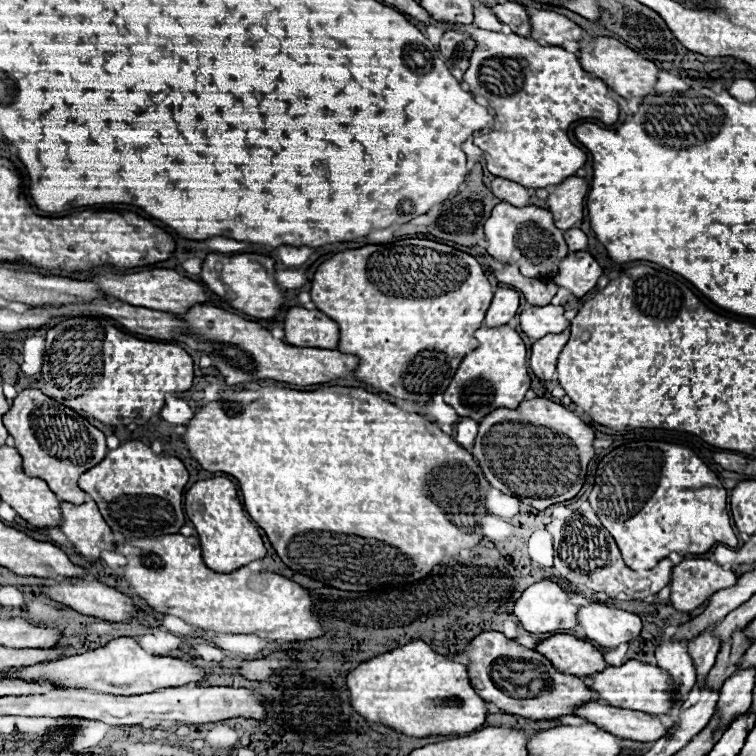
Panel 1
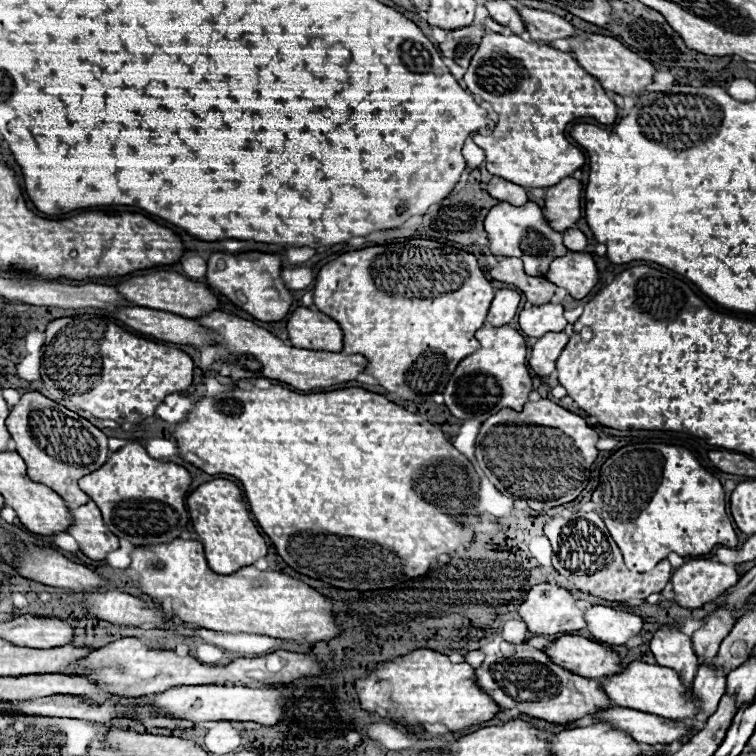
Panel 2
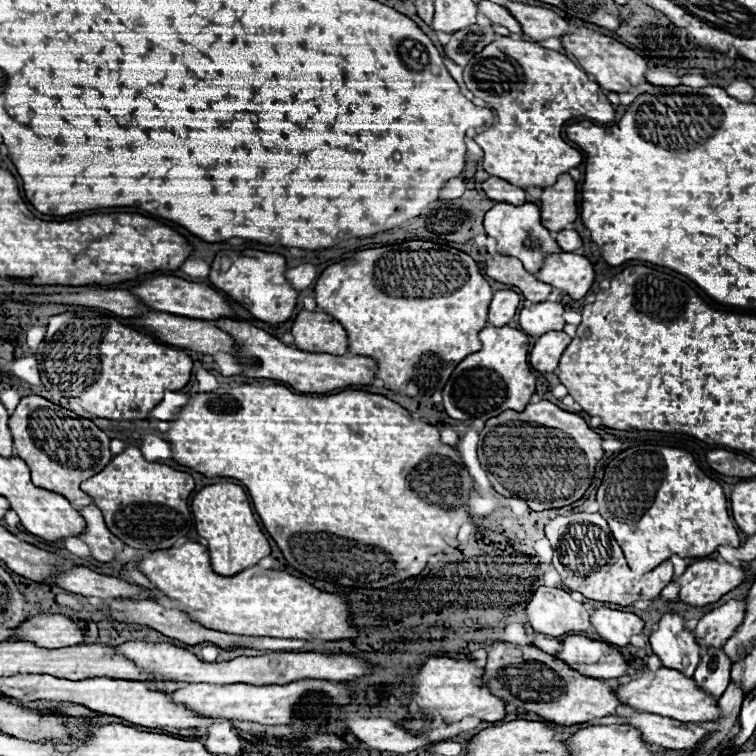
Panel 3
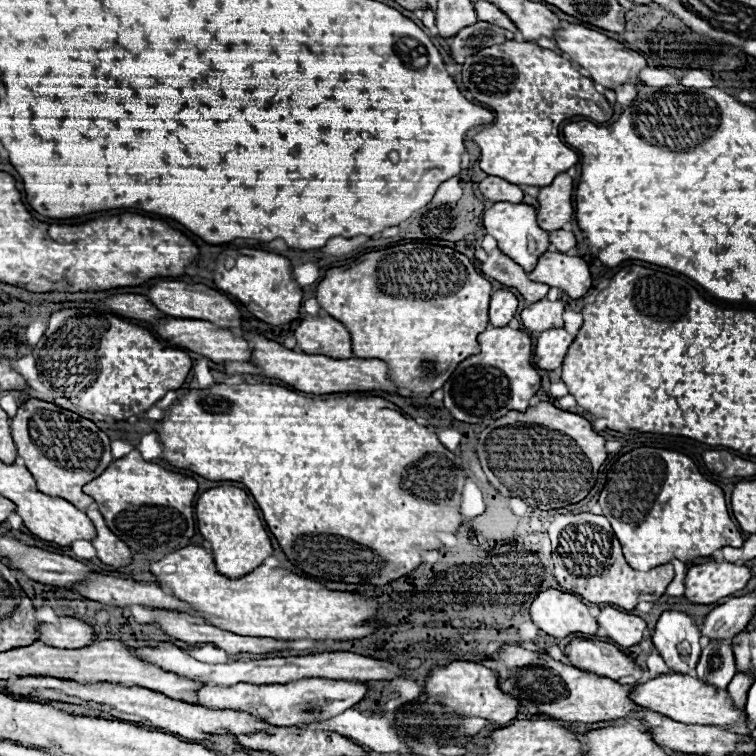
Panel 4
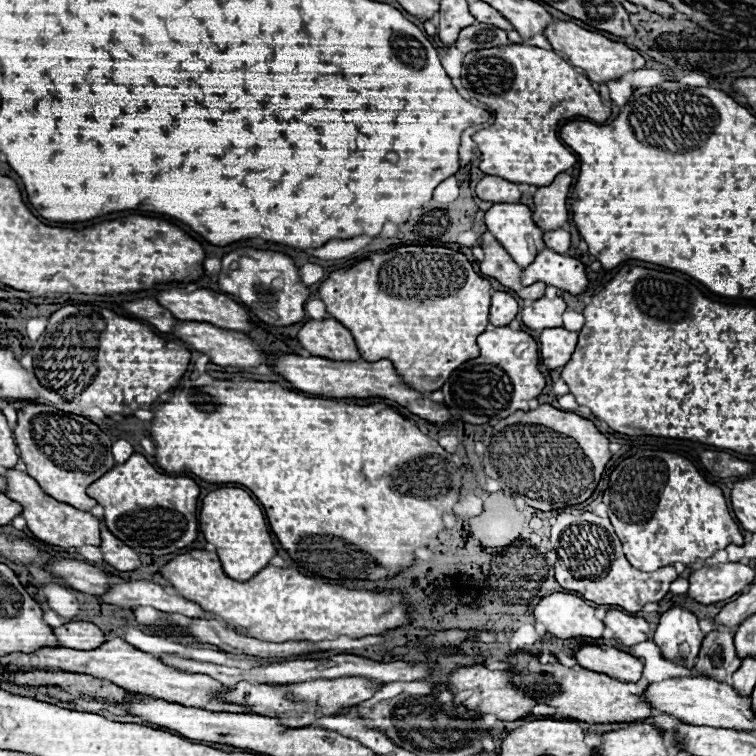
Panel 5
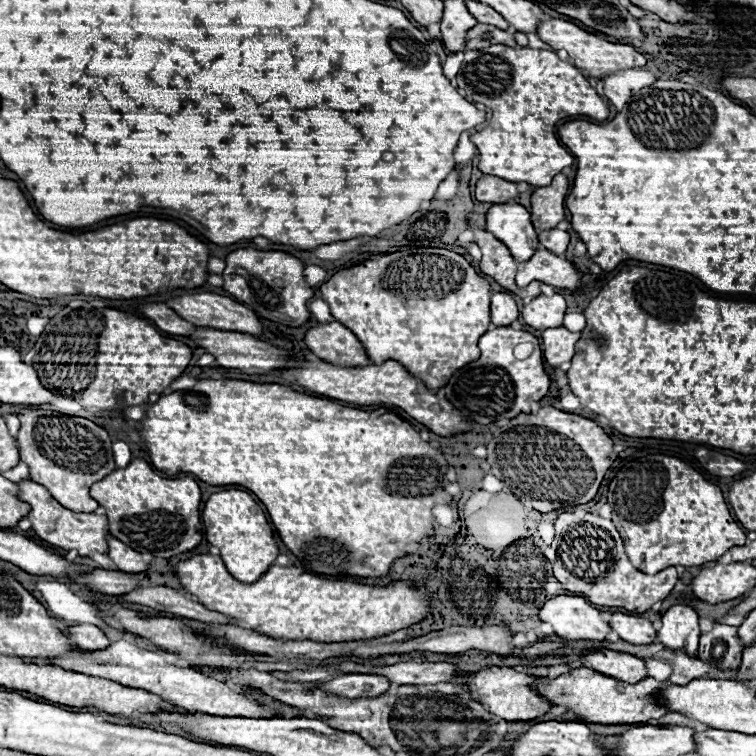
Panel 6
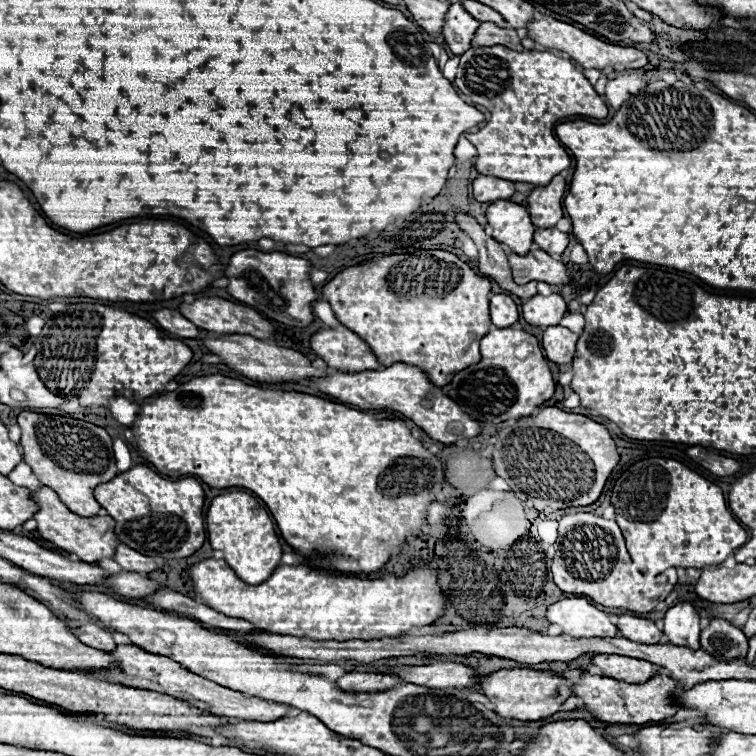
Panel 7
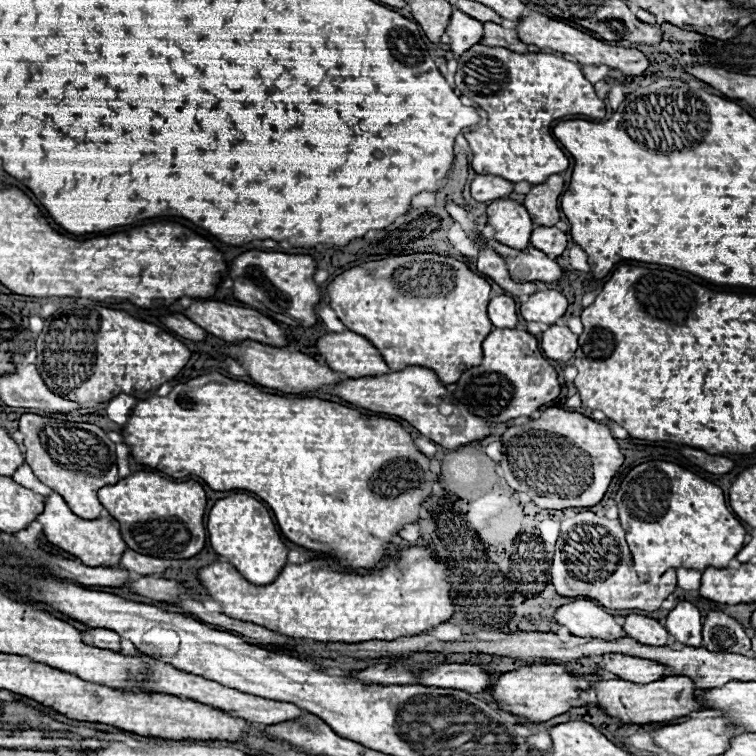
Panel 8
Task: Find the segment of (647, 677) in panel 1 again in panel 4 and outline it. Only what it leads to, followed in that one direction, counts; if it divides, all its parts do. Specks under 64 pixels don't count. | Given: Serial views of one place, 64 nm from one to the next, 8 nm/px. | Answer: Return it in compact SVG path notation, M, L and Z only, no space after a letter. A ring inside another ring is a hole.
M660 674L658 678L652 678L648 682L636 684L630 690L630 700L634 700L638 706L664 714L668 718L674 718L684 724L702 724L702 726L728 726L732 722L746 722L744 710L736 710L726 694L726 690L716 690L714 686L692 678L688 674Z

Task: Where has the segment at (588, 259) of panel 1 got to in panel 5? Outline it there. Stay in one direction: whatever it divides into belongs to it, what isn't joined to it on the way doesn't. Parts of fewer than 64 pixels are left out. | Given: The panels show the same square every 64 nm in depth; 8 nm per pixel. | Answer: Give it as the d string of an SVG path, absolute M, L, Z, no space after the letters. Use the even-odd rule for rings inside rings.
M546 248L538 252L536 260L528 268L522 270L522 284L532 282L546 282L548 286L556 286L572 296L578 296L586 290L588 276L580 260Z

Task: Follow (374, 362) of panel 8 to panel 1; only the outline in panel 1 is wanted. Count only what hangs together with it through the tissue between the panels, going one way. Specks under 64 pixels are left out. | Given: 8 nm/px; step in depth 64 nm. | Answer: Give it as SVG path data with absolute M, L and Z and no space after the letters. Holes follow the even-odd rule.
M288 308L284 316L284 338L292 346L314 346L314 348L336 348L338 346L338 324L320 310Z

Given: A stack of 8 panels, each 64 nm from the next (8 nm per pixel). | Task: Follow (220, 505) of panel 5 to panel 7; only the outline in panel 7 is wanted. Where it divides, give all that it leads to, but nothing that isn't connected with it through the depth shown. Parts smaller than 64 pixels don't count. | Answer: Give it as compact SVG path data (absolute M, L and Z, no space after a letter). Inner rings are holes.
M228 492L216 496L206 512L206 530L212 548L224 554L228 566L246 584L264 582L274 572L274 568L280 566L282 548L274 524L258 500L246 492Z

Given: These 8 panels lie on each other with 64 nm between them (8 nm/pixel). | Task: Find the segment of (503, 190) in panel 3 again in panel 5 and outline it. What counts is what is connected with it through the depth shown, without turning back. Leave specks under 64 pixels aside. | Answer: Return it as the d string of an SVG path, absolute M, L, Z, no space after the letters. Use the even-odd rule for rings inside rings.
M484 176L478 186L476 194L482 200L488 202L518 202L520 200L520 190L518 184L510 184L508 180L502 180L498 176Z

